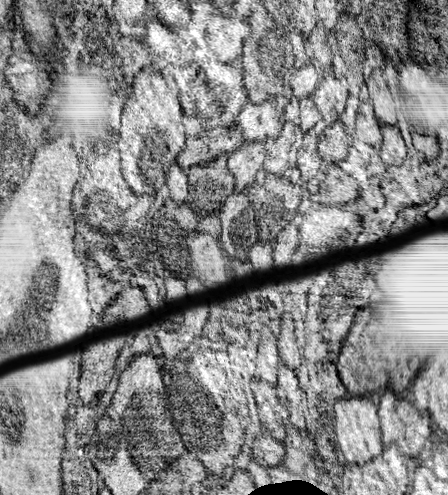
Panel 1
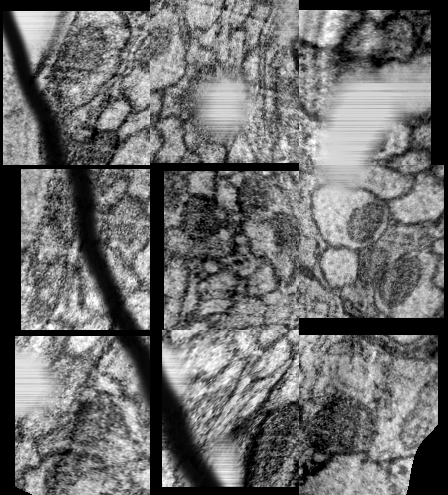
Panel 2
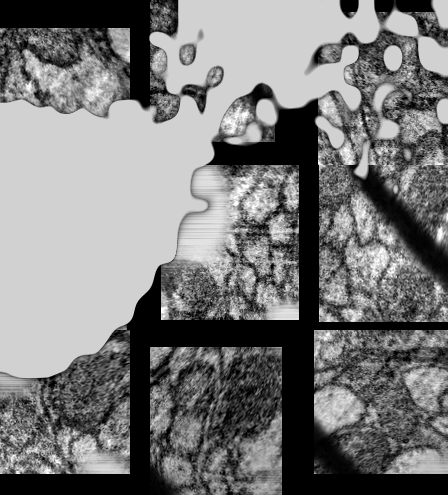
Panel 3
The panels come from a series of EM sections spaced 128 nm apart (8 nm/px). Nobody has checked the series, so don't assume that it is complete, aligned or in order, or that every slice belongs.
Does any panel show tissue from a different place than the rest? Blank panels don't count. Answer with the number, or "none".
none

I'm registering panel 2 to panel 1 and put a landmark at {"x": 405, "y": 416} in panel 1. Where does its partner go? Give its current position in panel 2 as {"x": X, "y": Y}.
{"x": 388, "y": 54}

